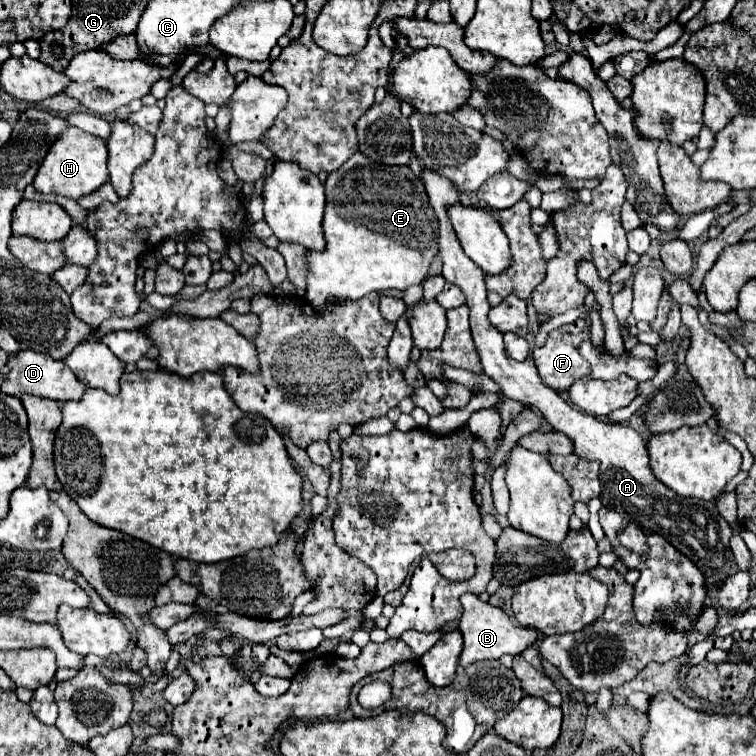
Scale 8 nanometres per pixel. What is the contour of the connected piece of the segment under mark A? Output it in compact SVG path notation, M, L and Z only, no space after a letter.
M422 170L422 182L426 186L426 192L430 196L430 206L434 208L438 222L440 222L440 240L438 246L442 246L442 276L450 282L462 288L466 296L466 306L470 308L470 326L472 326L472 338L476 344L476 350L480 354L480 362L484 372L500 386L500 394L512 400L522 402L524 406L536 406L544 418L550 422L550 426L562 434L566 434L574 444L574 454L584 460L598 460L600 462L600 478L602 478L602 498L616 508L622 508L628 512L642 528L662 536L666 542L670 542L678 552L682 552L694 566L702 570L702 574L718 584L724 582L732 570L734 570L734 554L730 550L730 538L734 534L732 526L720 516L714 502L702 502L700 498L682 498L674 494L670 488L662 486L650 474L648 468L648 450L642 440L642 436L630 428L622 426L610 420L600 420L590 414L584 414L582 410L576 410L572 404L564 402L554 390L550 390L540 378L534 362L526 358L524 362L512 360L502 342L502 332L496 330L488 322L488 310L490 304L486 300L486 276L474 262L464 254L458 236L452 228L452 222L448 218L448 208L460 202L458 188L444 178L442 174L434 174L434 170Z

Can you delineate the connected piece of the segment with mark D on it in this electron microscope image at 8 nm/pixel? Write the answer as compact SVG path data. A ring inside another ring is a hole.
M18 352L8 358L6 366L10 368L6 382L2 384L2 392L10 396L20 396L20 394L34 394L42 398L54 398L60 402L68 400L80 400L86 392L86 386L78 382L74 372L66 366L64 360L54 360L50 354L44 352Z

